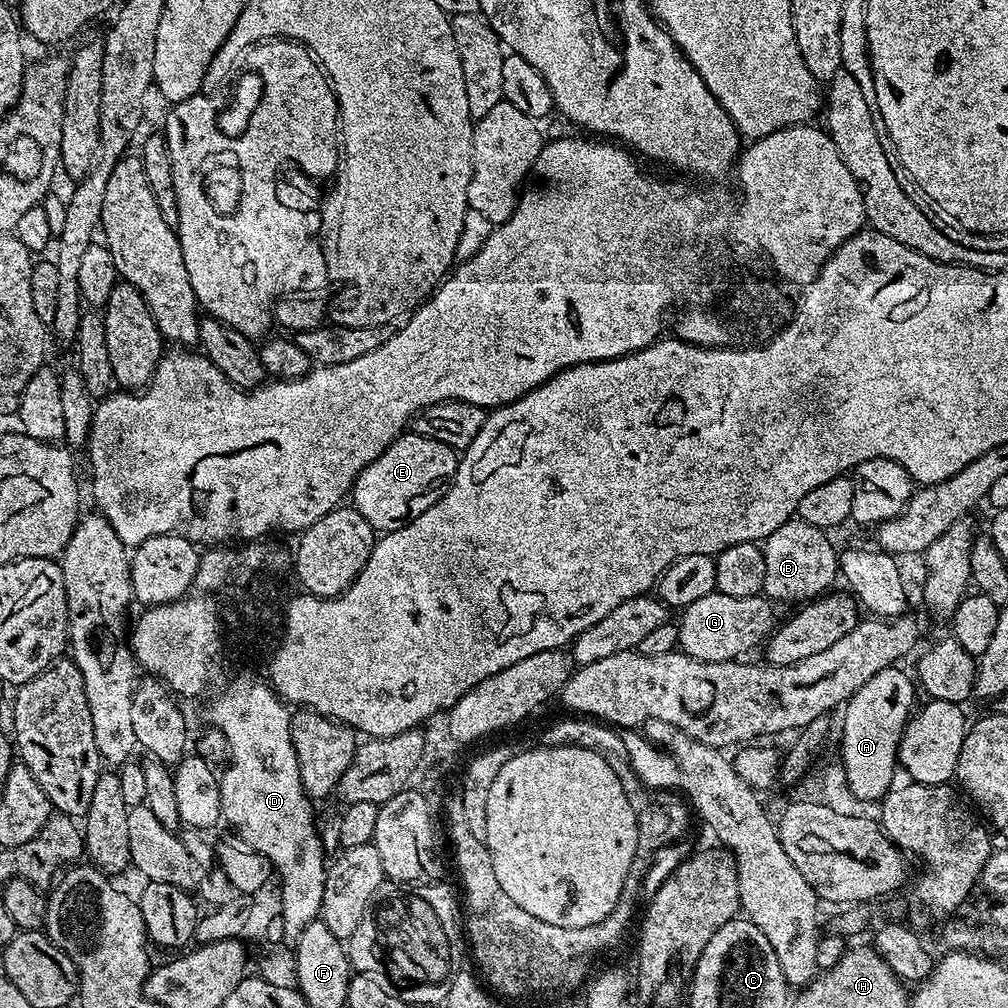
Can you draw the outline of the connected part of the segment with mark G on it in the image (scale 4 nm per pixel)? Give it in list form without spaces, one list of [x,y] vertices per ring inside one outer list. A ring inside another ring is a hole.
[[[718,591],[706,594],[706,598],[698,598],[698,602],[683,609],[684,617],[679,617],[679,651],[702,662],[726,662],[743,657],[743,652],[750,651],[773,631],[772,608],[773,601],[763,594],[746,598],[734,598]]]

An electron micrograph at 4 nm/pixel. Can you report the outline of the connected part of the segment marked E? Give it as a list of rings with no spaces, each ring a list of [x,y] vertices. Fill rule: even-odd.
[[[405,431],[381,456],[374,458],[374,462],[367,464],[358,473],[350,493],[351,507],[356,508],[358,514],[362,514],[362,518],[366,518],[366,522],[370,522],[370,526],[377,533],[383,534],[398,530],[401,524],[418,518],[418,514],[430,510],[434,502],[442,499],[452,481],[456,479],[457,463],[457,449],[446,446],[434,438],[419,436],[414,431]]]

